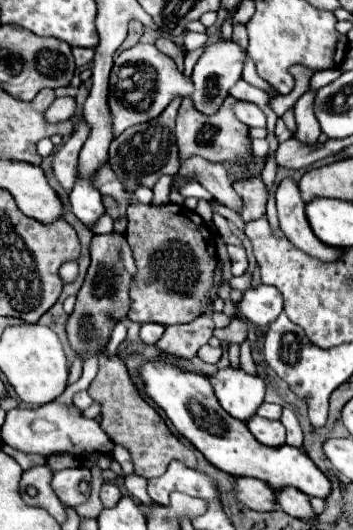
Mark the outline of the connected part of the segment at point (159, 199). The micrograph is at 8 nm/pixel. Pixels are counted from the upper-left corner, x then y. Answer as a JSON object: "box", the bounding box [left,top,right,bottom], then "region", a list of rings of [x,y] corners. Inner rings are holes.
{"box":[152,175,172,205],"region":[[[163,175],[155,184],[153,189],[152,205],[162,205],[169,203],[170,186],[172,182],[172,176]]]}

